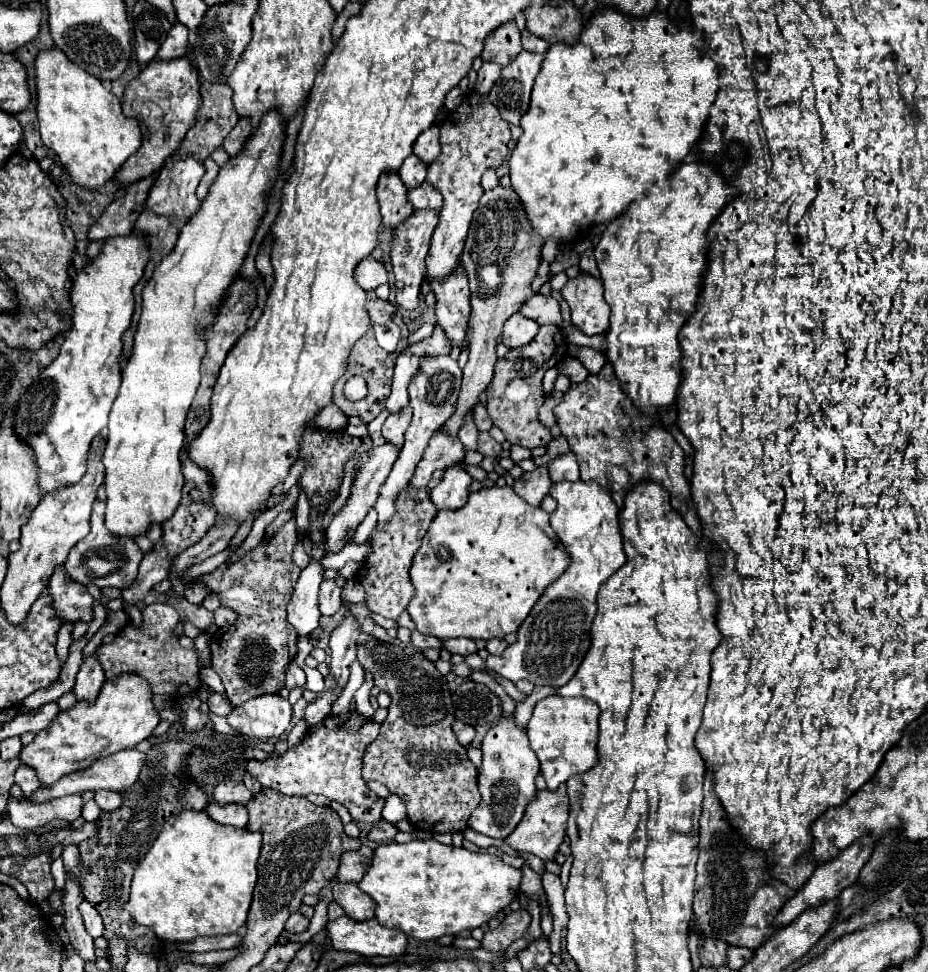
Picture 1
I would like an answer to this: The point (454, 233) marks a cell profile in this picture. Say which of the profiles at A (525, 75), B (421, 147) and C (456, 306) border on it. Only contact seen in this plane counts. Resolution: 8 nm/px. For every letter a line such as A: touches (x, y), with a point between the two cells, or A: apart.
A: touches (497, 110)
B: touches (439, 146)
C: touches (445, 275)

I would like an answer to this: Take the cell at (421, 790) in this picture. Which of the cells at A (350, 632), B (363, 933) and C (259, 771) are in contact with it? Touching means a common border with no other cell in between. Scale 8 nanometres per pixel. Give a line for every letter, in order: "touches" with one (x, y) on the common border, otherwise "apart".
A: touches (355, 646)
B: apart
C: touches (364, 752)

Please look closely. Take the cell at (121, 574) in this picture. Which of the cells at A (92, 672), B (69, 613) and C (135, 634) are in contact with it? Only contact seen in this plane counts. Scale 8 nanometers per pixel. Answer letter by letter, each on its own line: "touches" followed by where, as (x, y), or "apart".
A: apart
B: touches (72, 578)
C: apart

